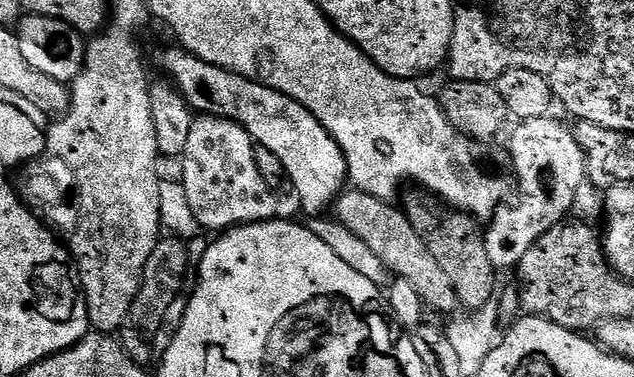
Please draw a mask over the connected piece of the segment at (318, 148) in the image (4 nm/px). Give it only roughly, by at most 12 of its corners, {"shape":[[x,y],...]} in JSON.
{"shape":[[181,47],[159,55],[195,114],[227,117],[280,159],[310,215],[346,160],[296,99]]}

